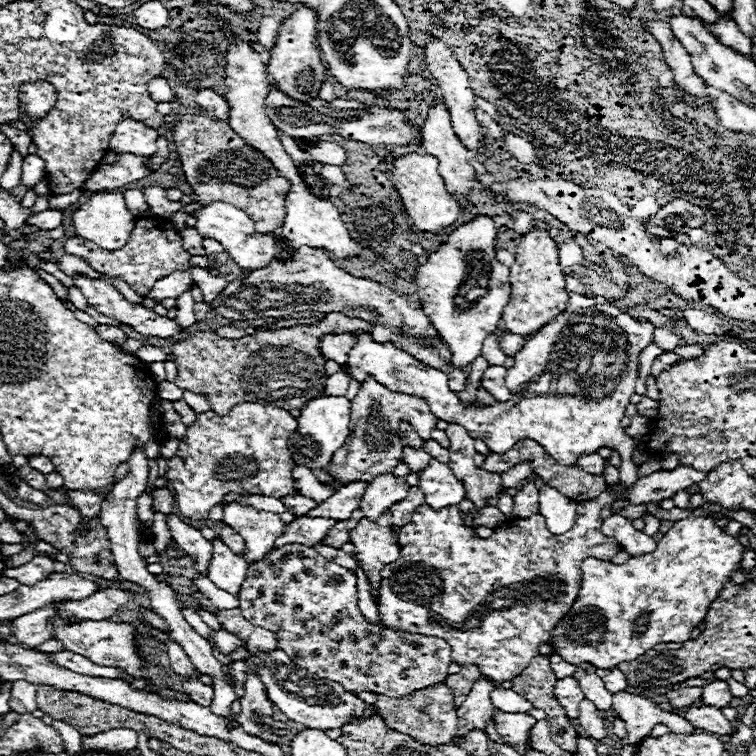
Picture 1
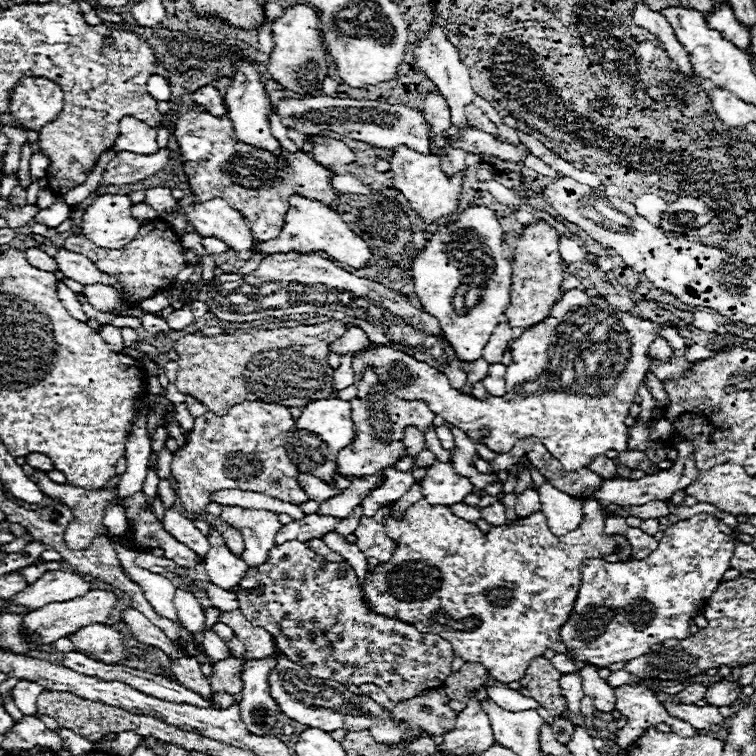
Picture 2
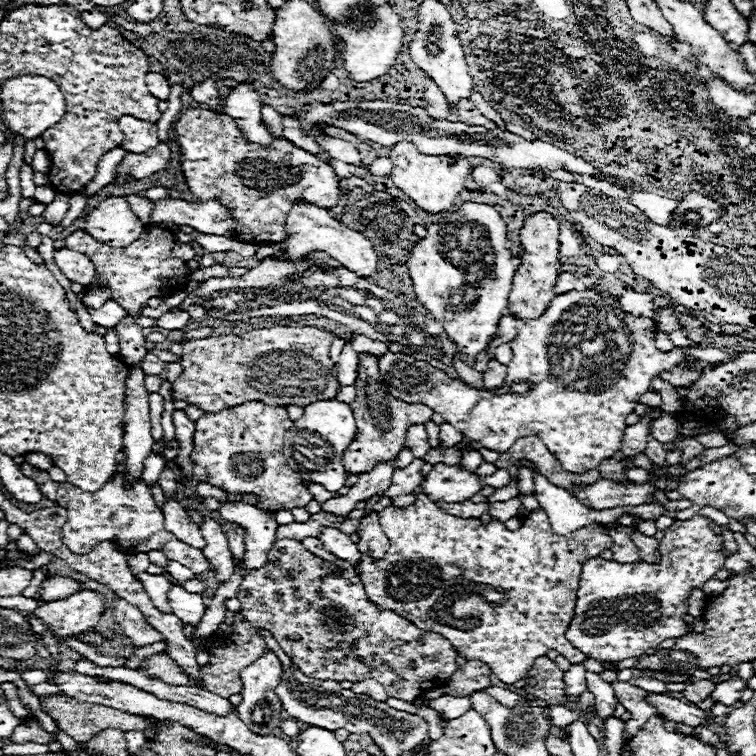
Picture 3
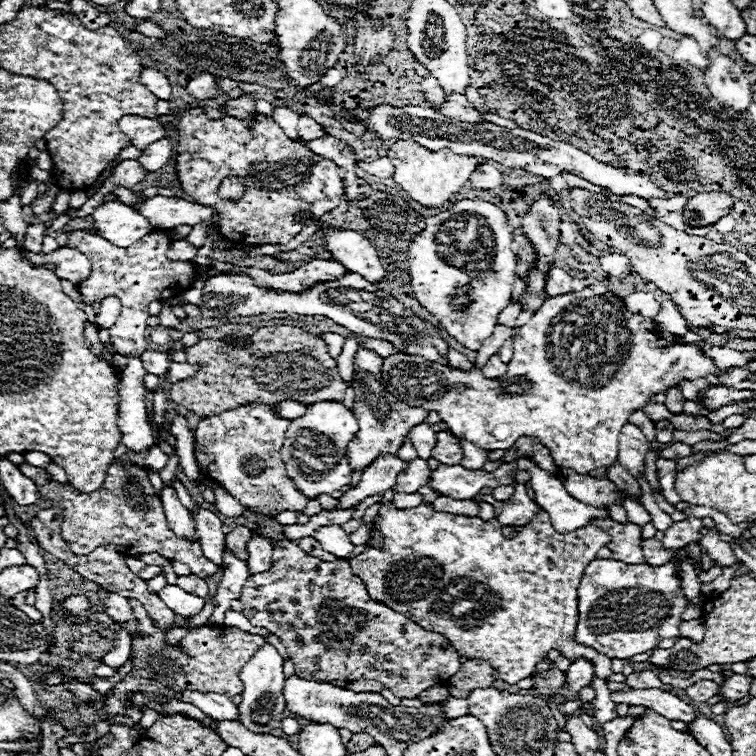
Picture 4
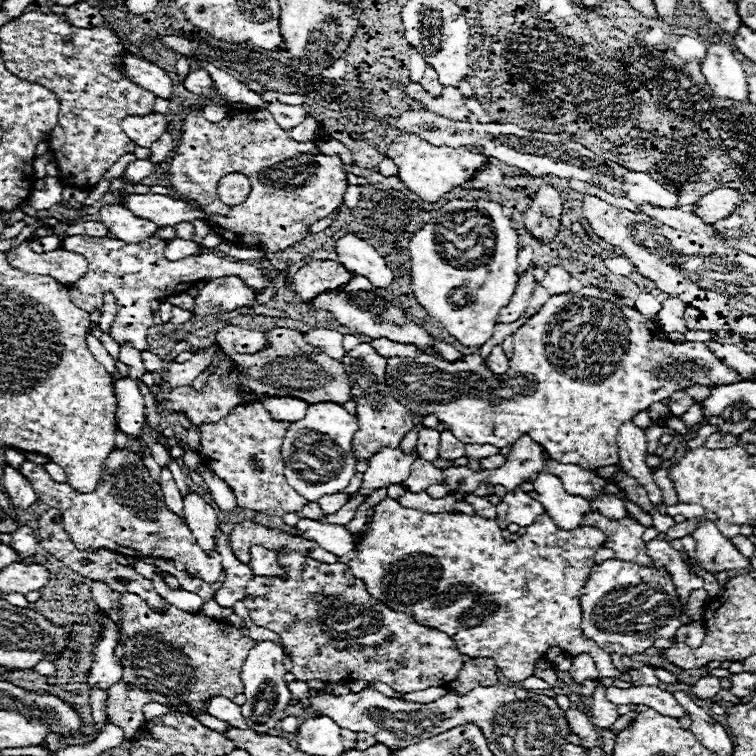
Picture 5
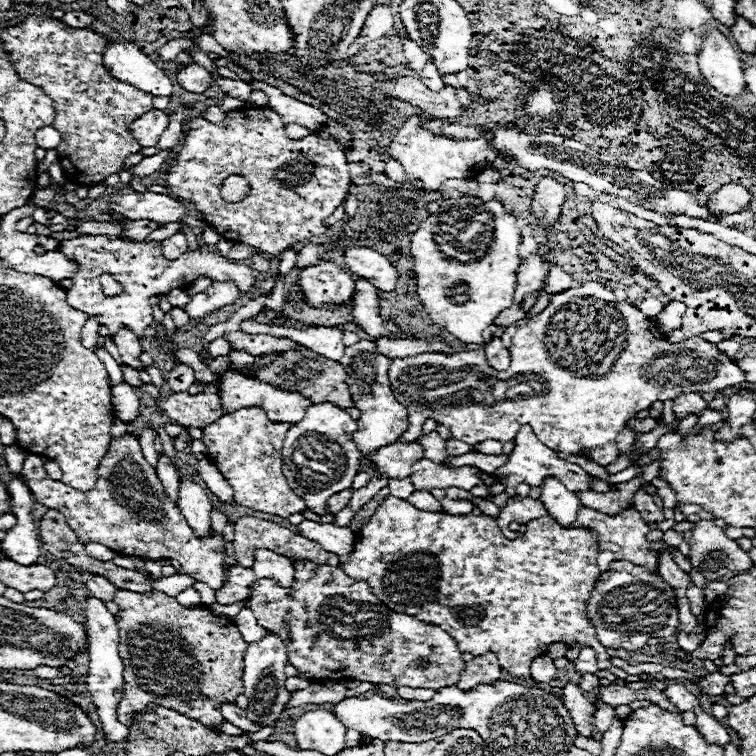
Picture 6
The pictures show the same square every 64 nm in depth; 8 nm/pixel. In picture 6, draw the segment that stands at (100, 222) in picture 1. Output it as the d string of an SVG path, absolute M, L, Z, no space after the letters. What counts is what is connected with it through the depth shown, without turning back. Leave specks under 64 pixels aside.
M112 220L116 224L122 224L124 226L124 236L132 238L132 240L144 240L150 232L154 232L158 228L156 222L150 222L150 220L142 220L142 222L118 222L118 220Z

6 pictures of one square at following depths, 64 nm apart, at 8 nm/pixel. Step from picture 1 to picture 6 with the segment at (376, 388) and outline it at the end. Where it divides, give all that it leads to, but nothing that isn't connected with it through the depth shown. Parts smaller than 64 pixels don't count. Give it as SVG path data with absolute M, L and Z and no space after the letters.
M360 340L344 350L344 356L340 360L348 372L348 386L354 398L354 406L360 410L360 428L356 430L356 446L364 456L372 454L374 450L398 442L402 432L408 428L408 412L402 404L396 402L390 382L388 382L388 370L390 370L390 358L380 354L376 344L370 340Z

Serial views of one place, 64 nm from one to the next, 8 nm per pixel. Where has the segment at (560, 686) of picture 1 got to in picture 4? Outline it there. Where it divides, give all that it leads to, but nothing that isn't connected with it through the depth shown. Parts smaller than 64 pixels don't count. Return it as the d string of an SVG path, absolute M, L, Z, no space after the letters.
M574 660L570 664L570 668L566 670L566 682L570 690L580 690L584 686L588 686L594 678L594 666L590 660Z

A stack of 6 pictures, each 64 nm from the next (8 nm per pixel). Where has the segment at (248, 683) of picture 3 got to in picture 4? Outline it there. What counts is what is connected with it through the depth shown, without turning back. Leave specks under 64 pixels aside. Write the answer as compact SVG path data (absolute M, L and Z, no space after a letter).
M264 644L260 650L254 652L252 660L248 660L248 664L244 664L242 672L240 672L240 680L244 684L244 692L242 692L242 702L238 704L238 712L240 712L240 720L244 726L248 726L248 730L258 732L258 734L268 734L272 728L280 728L280 720L282 720L282 712L286 710L286 700L284 700L284 674L282 674L282 656L280 652L272 646L272 644Z

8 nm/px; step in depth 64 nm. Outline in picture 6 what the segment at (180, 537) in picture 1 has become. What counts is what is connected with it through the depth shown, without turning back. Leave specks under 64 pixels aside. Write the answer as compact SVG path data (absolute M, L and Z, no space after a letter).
M162 452L162 454L158 456L156 470L158 470L160 482L164 484L166 494L168 494L174 502L178 502L178 474L176 474L176 468L174 468L174 464L172 464L172 460L170 460L170 456L168 456L166 452Z

